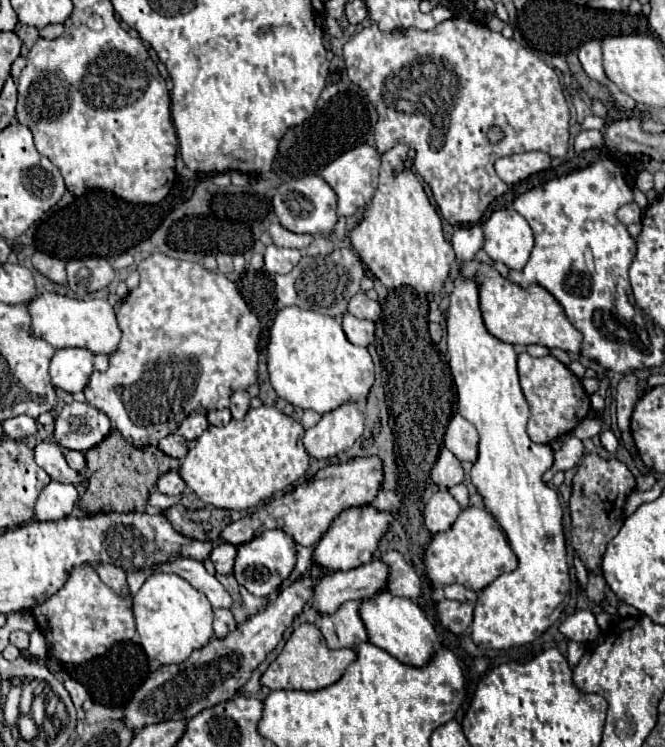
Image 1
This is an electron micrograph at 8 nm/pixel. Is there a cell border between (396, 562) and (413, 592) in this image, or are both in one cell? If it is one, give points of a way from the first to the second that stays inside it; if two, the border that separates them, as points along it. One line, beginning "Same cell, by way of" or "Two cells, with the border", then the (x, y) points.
Same cell, by way of (404, 577)

